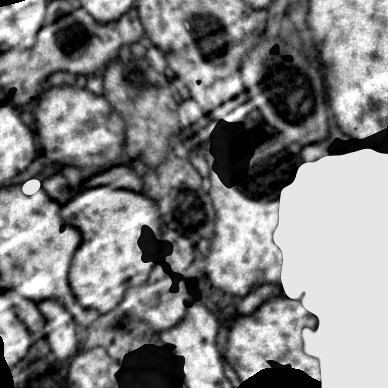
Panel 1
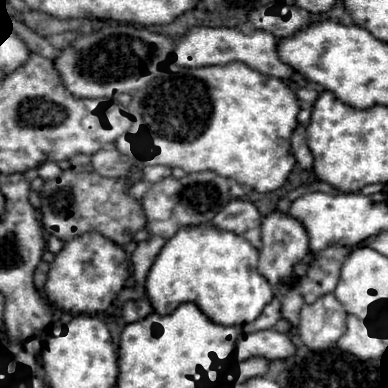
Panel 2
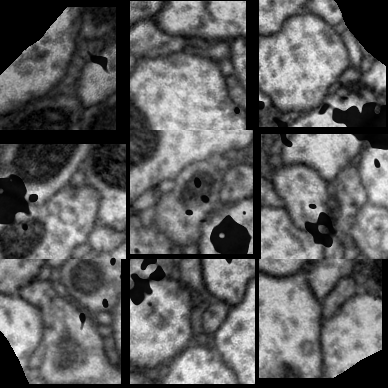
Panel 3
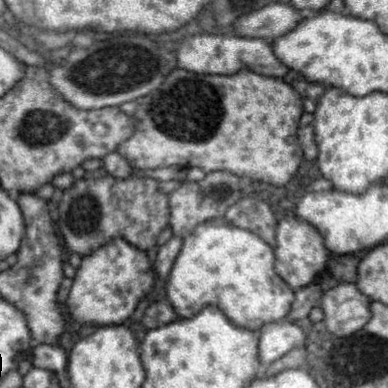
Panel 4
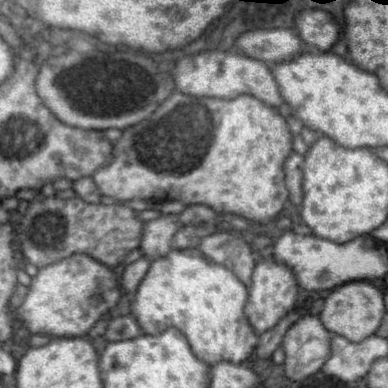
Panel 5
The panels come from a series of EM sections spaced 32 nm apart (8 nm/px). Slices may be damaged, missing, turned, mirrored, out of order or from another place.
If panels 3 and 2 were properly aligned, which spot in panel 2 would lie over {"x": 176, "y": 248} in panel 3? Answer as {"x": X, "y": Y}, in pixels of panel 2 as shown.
{"x": 147, "y": 229}

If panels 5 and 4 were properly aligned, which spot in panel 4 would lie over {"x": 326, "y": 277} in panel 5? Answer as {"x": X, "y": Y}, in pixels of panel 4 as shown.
{"x": 354, "y": 241}

